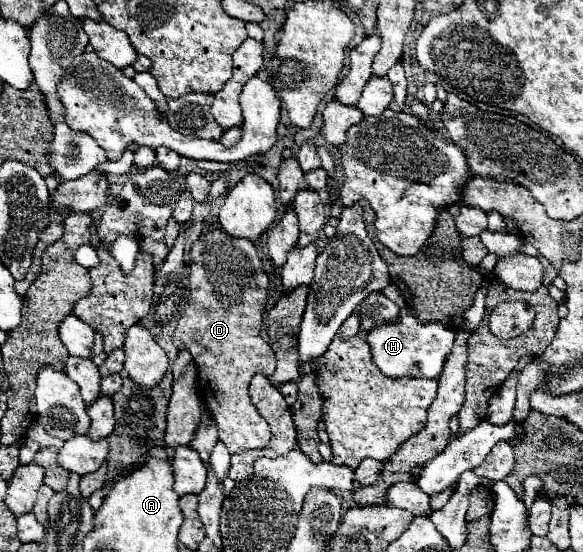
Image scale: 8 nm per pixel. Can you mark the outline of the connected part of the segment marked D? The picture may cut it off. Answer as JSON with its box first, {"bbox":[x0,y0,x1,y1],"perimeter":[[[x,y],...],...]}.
{"bbox":[173,232,275,454],"perimeter":[[[209,232],[201,236],[197,242],[193,242],[189,252],[189,268],[191,268],[191,302],[185,308],[183,316],[179,318],[179,324],[173,332],[173,344],[177,350],[189,350],[197,372],[199,372],[199,396],[211,416],[217,422],[219,428],[219,440],[227,446],[231,454],[251,450],[251,448],[263,448],[269,438],[271,430],[265,422],[265,418],[251,406],[249,400],[249,382],[253,374],[265,374],[271,376],[275,372],[275,356],[267,342],[261,338],[261,326],[263,326],[263,314],[265,314],[265,302],[267,302],[267,288],[269,278],[263,272],[261,260],[257,256],[257,250],[251,240],[243,238],[231,238],[225,232]]]}

